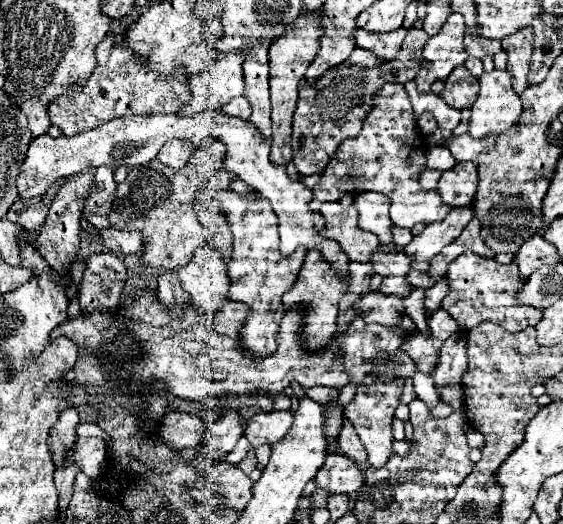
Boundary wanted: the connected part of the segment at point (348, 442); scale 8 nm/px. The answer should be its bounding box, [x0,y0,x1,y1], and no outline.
[337,421,367,463]

